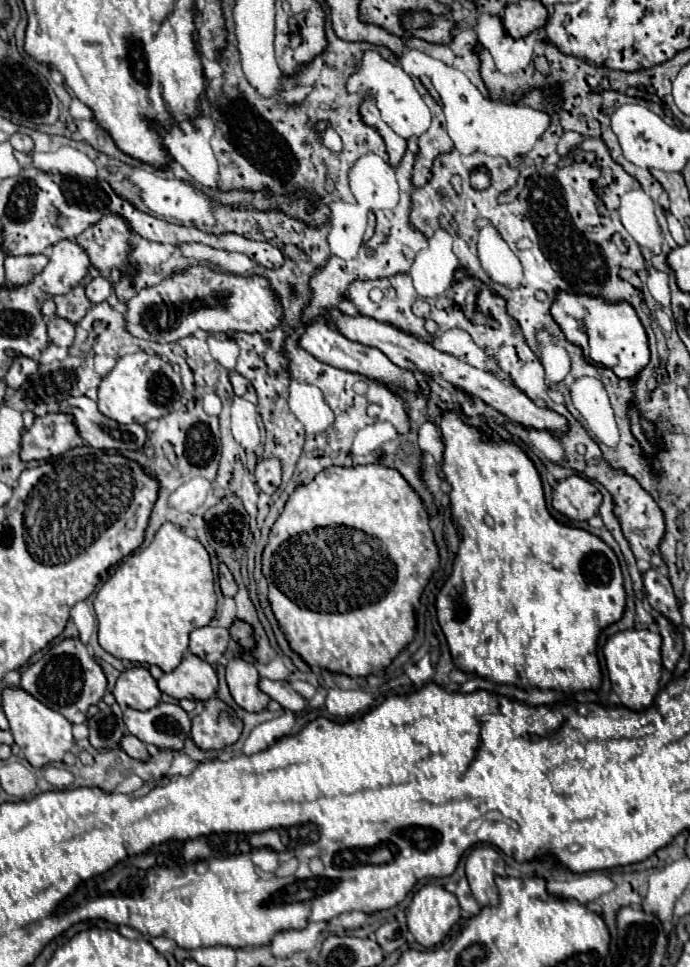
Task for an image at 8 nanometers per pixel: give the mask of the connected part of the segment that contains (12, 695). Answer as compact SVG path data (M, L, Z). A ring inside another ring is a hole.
M5 688L3 690L3 710L9 720L15 744L21 748L31 766L43 768L51 762L63 762L63 756L73 750L75 738L71 734L71 722L59 712L47 708L21 688Z

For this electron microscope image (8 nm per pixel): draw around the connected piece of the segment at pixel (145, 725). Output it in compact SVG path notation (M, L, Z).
M159 702L147 712L127 708L123 720L129 734L147 744L159 746L161 750L183 750L185 740L191 736L191 718L177 704Z

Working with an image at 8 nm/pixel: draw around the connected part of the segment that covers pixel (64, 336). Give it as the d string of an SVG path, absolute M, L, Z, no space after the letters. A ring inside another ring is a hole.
M55 314L55 316L49 318L47 332L49 332L51 344L71 346L71 344L73 344L73 338L75 338L75 324L69 322L67 318L61 318L61 316Z

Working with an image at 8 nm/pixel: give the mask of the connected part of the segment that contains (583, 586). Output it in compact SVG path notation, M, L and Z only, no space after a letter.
M443 412L439 430L443 434L443 476L445 480L451 484L451 514L453 514L453 522L459 534L459 552L455 556L453 562L453 574L447 578L447 582L443 584L443 588L437 594L435 600L435 608L437 608L437 620L441 630L445 632L445 638L449 642L449 650L453 656L453 662L457 668L461 668L463 672L471 672L483 678L489 678L497 684L513 684L519 688L541 688L541 690L561 690L563 692L577 692L577 690L589 690L589 688L599 688L601 684L601 670L599 670L599 662L597 662L597 636L599 632L617 622L623 614L625 608L625 588L623 588L623 574L619 568L619 560L615 556L615 552L595 534L583 530L583 528L573 528L567 524L557 522L545 504L545 496L543 496L543 484L541 484L541 476L535 468L535 464L531 462L531 458L515 444L509 440L493 440L489 438L481 428L469 424L467 420L463 420L461 412Z

